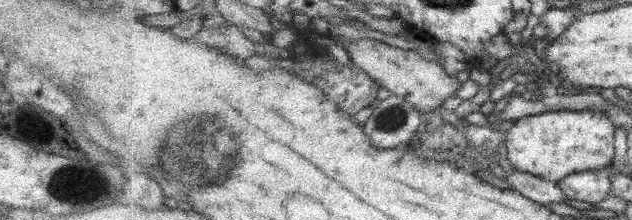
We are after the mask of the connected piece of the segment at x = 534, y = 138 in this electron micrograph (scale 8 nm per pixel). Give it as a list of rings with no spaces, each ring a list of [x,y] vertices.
[[[564,110],[563,112],[546,112],[526,116],[516,121],[507,131],[505,144],[507,158],[515,170],[533,174],[558,184],[570,174],[588,170],[597,172],[613,164],[615,127],[613,121],[600,110],[585,110],[583,112]]]

